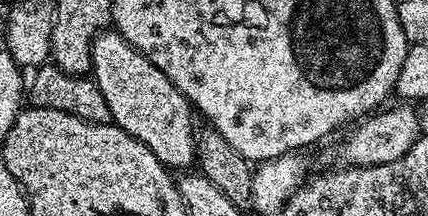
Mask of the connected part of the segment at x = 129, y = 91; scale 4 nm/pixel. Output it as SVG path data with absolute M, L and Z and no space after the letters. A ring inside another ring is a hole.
M115 29L101 30L100 34L92 40L92 70L91 78L95 79L98 89L102 89L102 97L106 97L106 105L110 105L110 113L112 114L112 123L117 127L121 127L126 133L130 133L130 137L134 137L138 141L142 141L142 145L146 145L146 149L150 149L150 153L154 153L154 157L158 157L158 161L169 169L177 169L176 167L184 167L180 169L188 169L192 162L195 164L198 159L198 139L192 136L192 115L194 116L194 108L188 102L188 98L179 89L172 84L170 77L166 77L166 73L162 73L162 69L158 69L158 65L154 65L149 61L142 52L134 49L127 41L122 38L120 32Z

